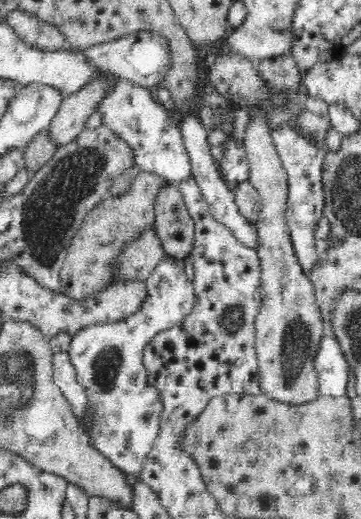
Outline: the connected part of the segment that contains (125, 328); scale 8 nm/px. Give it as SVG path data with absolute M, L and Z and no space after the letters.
M165 257L161 260L149 274L146 284L147 299L135 315L124 320L85 326L71 337L72 341L67 351L76 369L79 383L85 388L88 405L91 405L94 417L93 431L88 434L91 445L125 475L137 475L143 469L143 463L159 435L163 413L161 392L149 383L148 371L142 362L144 345L156 333L181 325L184 317L191 313L196 301L194 285L192 280L187 278L184 265L177 264L171 258Z

